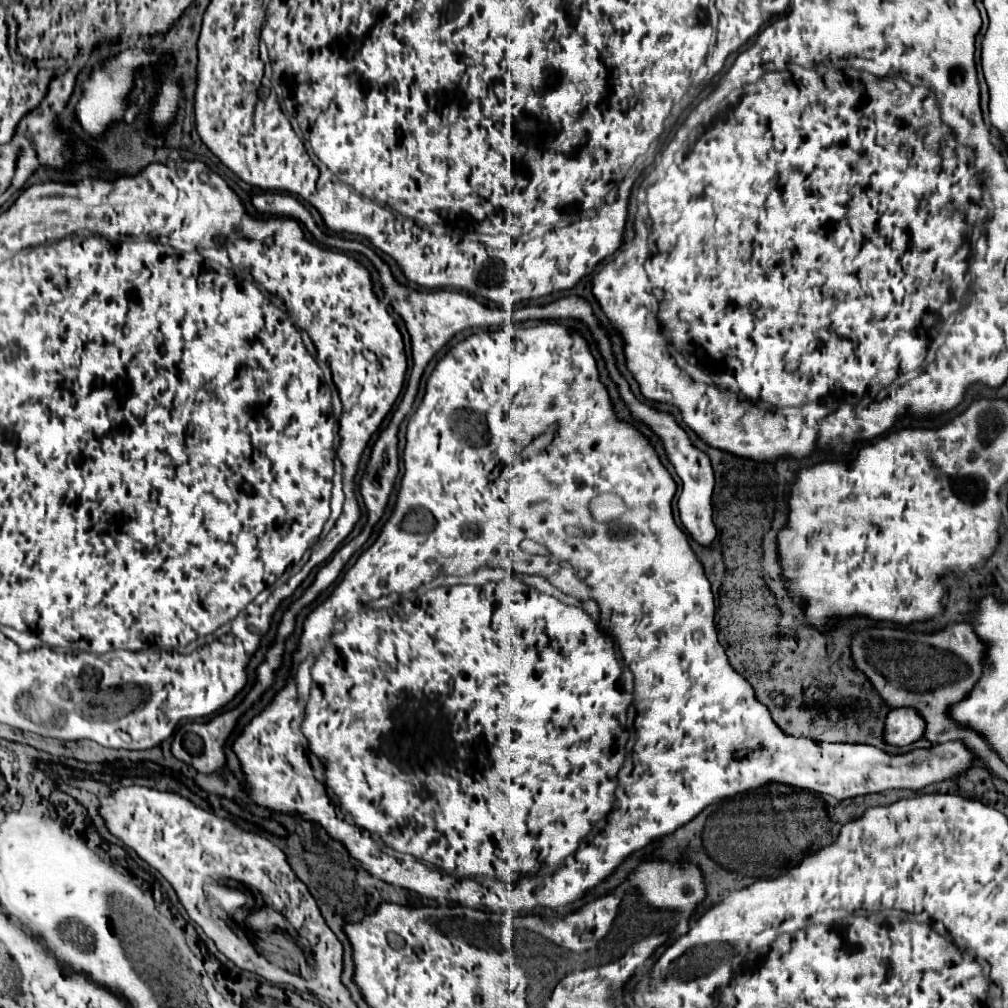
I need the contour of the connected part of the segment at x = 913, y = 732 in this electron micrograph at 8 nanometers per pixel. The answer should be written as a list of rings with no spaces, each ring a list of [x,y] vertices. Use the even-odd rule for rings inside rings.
[[[894,708],[886,718],[886,742],[894,746],[906,746],[922,738],[926,722],[914,708]]]

